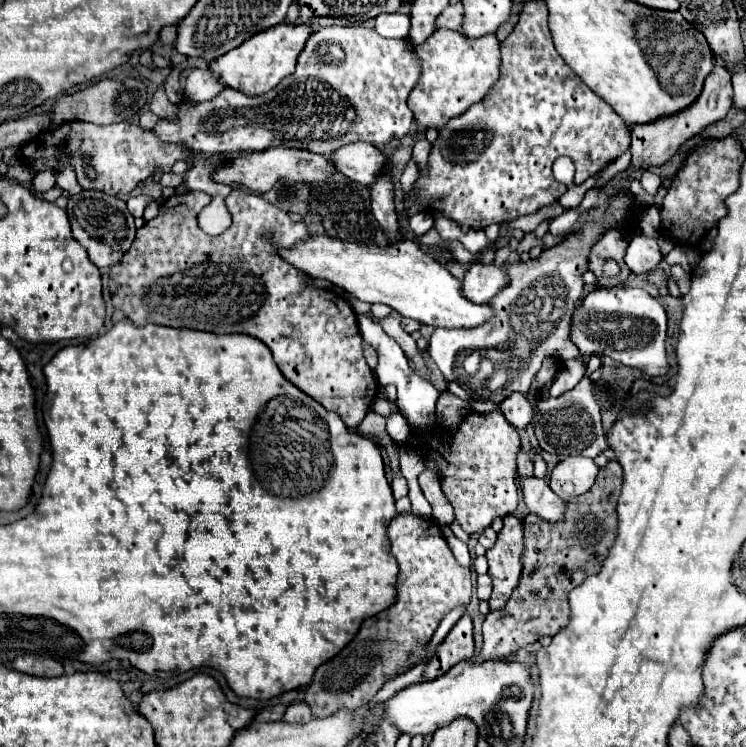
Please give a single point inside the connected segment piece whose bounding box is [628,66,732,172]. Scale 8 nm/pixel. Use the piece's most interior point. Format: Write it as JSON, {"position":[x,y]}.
{"position":[652,144]}

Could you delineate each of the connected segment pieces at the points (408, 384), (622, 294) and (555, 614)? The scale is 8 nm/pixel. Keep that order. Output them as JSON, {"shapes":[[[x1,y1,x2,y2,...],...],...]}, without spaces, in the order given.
{"shapes":[[[358,316,358,328,362,338,374,346,374,350,378,352,378,366,374,370,376,380,386,386,386,384,396,384,398,388,398,398,396,398,396,406,400,408,402,416,406,418,406,422,412,428,420,428,420,430,428,430,432,428,432,424,436,422,434,416,434,408,438,402,440,392,422,376,418,376,410,366,408,366,408,358,404,354,404,350,398,346,398,342,394,342,388,334,384,334,382,326,376,326,376,322,372,322,368,316]],[[598,288,586,294,582,304,572,312,570,340,578,346,580,356,562,362,564,368,558,370,548,390,550,396,560,396,572,390,586,376,588,364,584,362,584,356,608,356,616,362,638,368,648,376,664,376,668,372,664,350,666,312,660,302,642,288]],[[610,460,604,468,598,470,596,482,594,486,582,494,576,496,572,500,566,502,566,512,562,516,560,522,550,524,546,520,542,520,536,514,528,514,524,518,524,570,522,570,522,580,518,584,518,588,514,590,512,598,508,600,508,604,502,610,490,612,484,620,484,646,482,646,482,654,474,656,474,662,484,662,484,660,508,660,510,654,514,654,516,650,536,642,542,636,554,636,558,634,564,626,568,626,570,622,570,606,568,606,568,592,574,590,576,586,580,586,590,574,598,574,602,568,604,558,608,556,608,550,614,544,614,538,618,534,618,514,616,514,616,504,618,504,618,496,620,496,620,486,622,486,622,466,616,460]]]}

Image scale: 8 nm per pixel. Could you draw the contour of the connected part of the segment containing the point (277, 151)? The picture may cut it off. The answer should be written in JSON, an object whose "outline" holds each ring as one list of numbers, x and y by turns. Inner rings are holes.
{"outline":[[272,146,262,152,244,152,236,156,236,160,230,160,222,164,218,170,214,170,212,178,218,184,230,184,230,186,240,184,250,188,256,194,264,194,272,190,272,186,282,178,294,180,294,182,322,182,322,180,330,180,332,174,334,174,334,166,332,162,328,162,326,156,312,154,308,150,288,148,288,146]]}

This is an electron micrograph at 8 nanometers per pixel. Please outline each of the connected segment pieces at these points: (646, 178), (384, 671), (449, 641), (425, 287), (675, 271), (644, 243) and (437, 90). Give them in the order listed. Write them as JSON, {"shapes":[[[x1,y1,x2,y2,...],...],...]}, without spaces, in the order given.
{"shapes":[[[643,169,640,183,644,190,655,199,657,190,661,185,661,178,653,172]],[[400,514,390,522,388,536,392,554,400,564,396,602,380,616,364,620,356,638,338,656,318,666,304,696,314,718,326,718,342,708,356,710,368,704,382,684,400,672,408,652,424,642,424,638,430,638,452,608,470,604,470,568,458,564,434,520]],[[464,614,454,628,448,632,442,644,438,644,436,652,424,666,422,682,434,680,442,674,446,674,454,664,462,660,470,660,474,656,474,638,472,638,472,620,468,614]],[[310,234,306,240,300,240,290,248,280,248,278,254,310,278,324,278,362,302,382,302,402,316,428,326,474,328,488,322,494,314,486,304,472,304,466,300,462,294,462,282,408,238,388,246,360,246,324,234]],[[672,266,672,276,678,280,678,288,680,288,680,294,688,294,690,290,690,274,684,272,680,266]],[[636,234,632,242,626,248,624,262,634,274,646,274,654,270,662,260,662,254,658,250,658,242,652,236]],[[436,30,414,50,420,58,420,78,408,96,408,108,414,112,418,130,444,128,450,118,464,114,472,104,480,102,498,78,500,46,494,34,468,40,454,30]]]}

